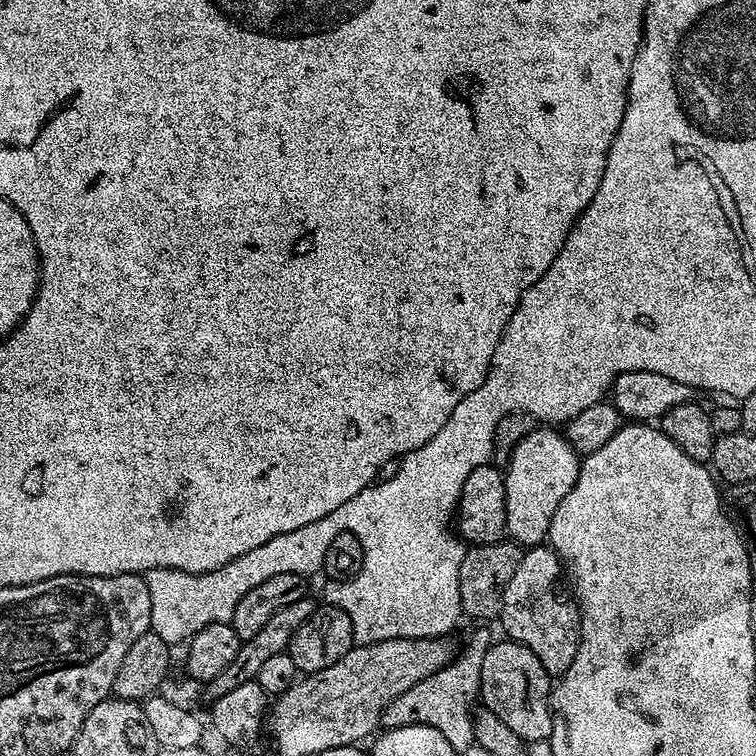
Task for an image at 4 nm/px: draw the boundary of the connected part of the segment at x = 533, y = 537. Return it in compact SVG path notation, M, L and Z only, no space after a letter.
M537 426L518 446L514 446L514 454L508 460L504 472L504 489L506 490L506 536L507 539L521 546L540 546L547 541L550 522L554 522L554 510L558 510L558 502L574 490L574 482L578 482L581 457L570 446L563 431L552 426Z

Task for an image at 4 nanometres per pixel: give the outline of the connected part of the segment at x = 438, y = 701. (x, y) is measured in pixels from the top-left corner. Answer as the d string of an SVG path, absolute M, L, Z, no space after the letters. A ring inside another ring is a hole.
M476 632L468 640L464 653L457 655L451 664L438 670L430 678L422 678L406 694L394 698L380 713L380 722L385 729L401 728L411 724L434 726L446 742L457 754L464 754L468 747L473 747L472 735L473 705L477 703L480 694L480 679L482 678L482 658L486 658L486 650L490 637L484 632Z

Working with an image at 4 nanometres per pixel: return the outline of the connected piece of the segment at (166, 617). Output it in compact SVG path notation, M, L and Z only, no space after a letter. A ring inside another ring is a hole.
M319 520L310 522L310 526L290 530L290 534L278 534L270 538L270 542L262 542L262 546L216 570L190 574L177 568L155 568L143 573L146 590L150 590L150 631L158 634L162 642L176 646L191 641L207 624L231 624L234 606L238 606L242 594L250 594L254 586L266 582L266 578L274 578L274 574L304 574L307 568L319 569L324 562L326 546L330 546L335 537Z

